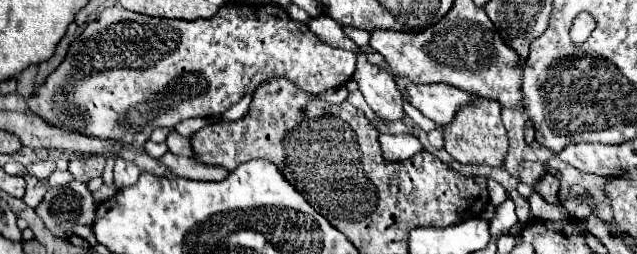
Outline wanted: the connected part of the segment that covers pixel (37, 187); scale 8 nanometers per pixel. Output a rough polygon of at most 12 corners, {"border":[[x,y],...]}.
{"border":[[27,171],[21,175],[27,181],[25,203],[37,207],[47,193],[47,181],[31,177]]}

